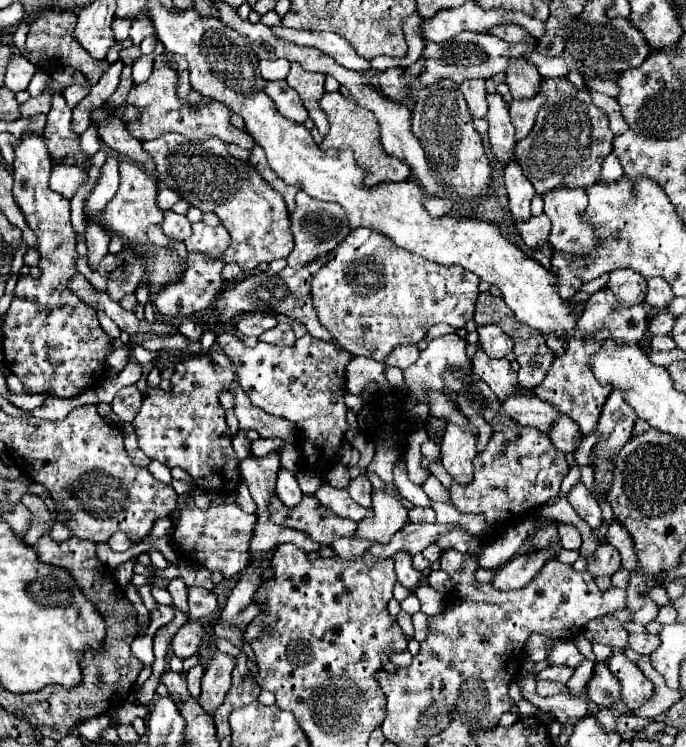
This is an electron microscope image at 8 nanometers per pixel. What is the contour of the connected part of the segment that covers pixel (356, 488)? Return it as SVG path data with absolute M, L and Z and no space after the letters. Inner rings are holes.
M357 477L353 483L351 483L351 487L347 487L349 489L349 493L351 493L351 497L359 503L359 505L363 505L363 507L371 507L371 485L369 485L369 481L367 481L367 477ZM357 481L361 481L359 485L357 485Z

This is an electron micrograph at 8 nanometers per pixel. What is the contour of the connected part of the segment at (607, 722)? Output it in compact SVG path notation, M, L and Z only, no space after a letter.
M599 709L599 713L597 713L597 723L599 723L605 731L615 731L617 719L619 719L619 715L615 715L611 709Z

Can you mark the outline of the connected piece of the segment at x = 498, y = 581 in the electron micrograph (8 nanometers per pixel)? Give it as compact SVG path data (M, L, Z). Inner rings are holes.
M561 541L553 543L547 549L529 553L529 555L519 555L515 559L511 559L509 563L505 563L501 569L497 569L491 585L499 591L509 591L509 589L519 589L525 587L533 581L533 577L543 569L543 565L557 557L561 551Z

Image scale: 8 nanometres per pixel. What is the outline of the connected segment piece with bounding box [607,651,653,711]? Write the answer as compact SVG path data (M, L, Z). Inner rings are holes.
M613 653L607 659L607 667L621 681L621 697L629 711L639 709L643 701L647 701L653 695L653 683L623 653Z

